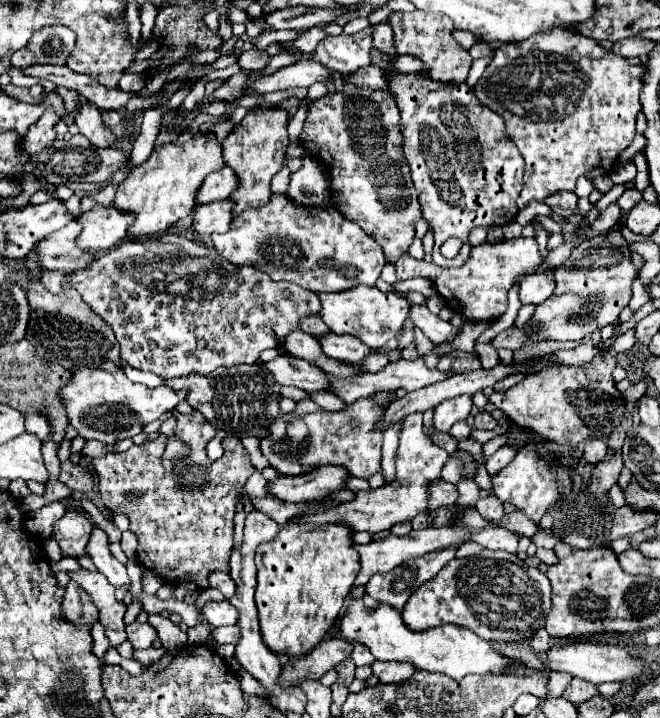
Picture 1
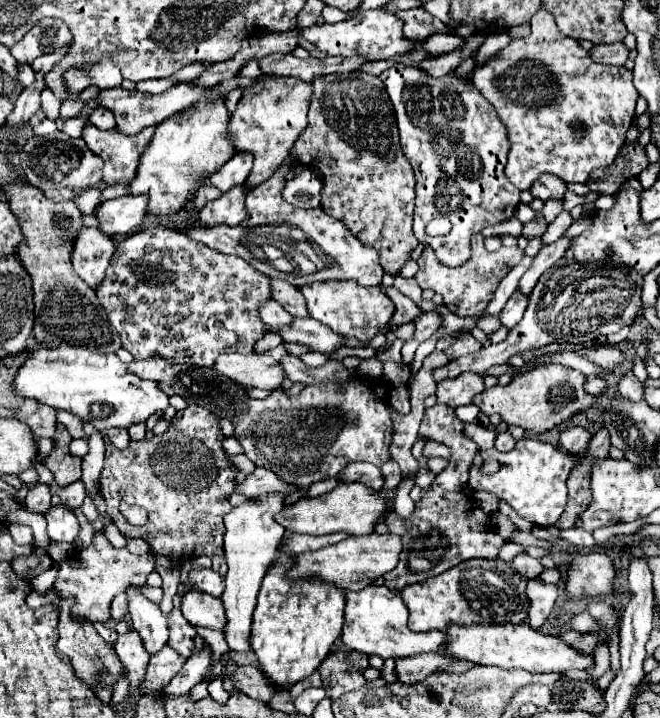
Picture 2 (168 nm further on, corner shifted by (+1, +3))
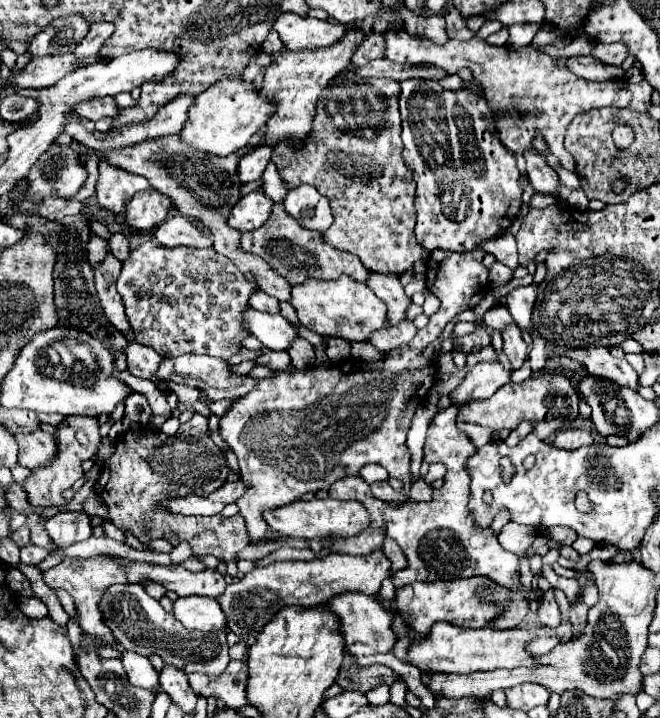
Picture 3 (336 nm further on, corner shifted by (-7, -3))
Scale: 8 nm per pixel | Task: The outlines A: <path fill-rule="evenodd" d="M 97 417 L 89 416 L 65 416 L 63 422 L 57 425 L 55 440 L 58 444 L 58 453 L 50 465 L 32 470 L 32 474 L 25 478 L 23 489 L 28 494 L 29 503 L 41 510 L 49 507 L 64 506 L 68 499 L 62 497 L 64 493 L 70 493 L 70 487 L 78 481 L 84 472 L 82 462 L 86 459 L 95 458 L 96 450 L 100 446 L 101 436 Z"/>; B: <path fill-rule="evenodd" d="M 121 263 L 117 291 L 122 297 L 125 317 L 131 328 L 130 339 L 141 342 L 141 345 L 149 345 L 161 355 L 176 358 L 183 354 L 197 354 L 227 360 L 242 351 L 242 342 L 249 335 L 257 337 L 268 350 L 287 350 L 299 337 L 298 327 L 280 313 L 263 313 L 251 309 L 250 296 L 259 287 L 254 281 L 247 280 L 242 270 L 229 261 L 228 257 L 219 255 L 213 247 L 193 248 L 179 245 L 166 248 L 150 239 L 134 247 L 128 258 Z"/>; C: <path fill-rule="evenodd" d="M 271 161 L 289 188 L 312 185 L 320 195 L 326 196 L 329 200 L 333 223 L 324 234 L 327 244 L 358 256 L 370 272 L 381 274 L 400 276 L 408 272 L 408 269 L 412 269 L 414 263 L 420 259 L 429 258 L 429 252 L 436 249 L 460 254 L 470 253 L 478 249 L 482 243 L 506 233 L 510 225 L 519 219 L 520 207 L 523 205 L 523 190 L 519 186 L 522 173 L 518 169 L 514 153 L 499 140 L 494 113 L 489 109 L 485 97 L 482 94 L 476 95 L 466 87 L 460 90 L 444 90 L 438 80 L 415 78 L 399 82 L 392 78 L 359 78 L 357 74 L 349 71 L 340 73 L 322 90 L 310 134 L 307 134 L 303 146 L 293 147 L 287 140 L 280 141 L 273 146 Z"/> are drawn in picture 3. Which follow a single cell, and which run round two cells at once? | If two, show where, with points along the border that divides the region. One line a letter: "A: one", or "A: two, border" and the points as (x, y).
A: one
B: two, border (250, 309), (242, 315), (242, 323), (250, 334)
C: two, border (399, 82), (401, 154), (416, 185), (414, 236), (428, 252)

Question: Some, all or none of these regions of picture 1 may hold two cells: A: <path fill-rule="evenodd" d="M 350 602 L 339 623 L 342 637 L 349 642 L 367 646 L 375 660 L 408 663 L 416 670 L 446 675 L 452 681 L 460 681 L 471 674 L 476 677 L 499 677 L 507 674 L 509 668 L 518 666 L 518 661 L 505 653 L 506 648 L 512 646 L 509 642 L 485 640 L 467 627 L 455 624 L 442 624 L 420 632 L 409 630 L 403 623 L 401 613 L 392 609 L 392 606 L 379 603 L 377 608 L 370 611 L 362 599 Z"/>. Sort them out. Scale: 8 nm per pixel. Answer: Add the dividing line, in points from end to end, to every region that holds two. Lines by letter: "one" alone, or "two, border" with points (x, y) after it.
A: one

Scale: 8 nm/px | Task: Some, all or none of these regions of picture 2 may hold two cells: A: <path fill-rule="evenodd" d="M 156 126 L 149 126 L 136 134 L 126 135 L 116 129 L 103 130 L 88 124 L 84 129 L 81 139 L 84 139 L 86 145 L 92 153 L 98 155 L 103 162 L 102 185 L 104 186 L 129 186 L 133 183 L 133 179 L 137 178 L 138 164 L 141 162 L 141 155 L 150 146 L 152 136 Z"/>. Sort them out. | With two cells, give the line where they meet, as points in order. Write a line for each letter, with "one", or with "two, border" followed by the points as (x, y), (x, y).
A: one

